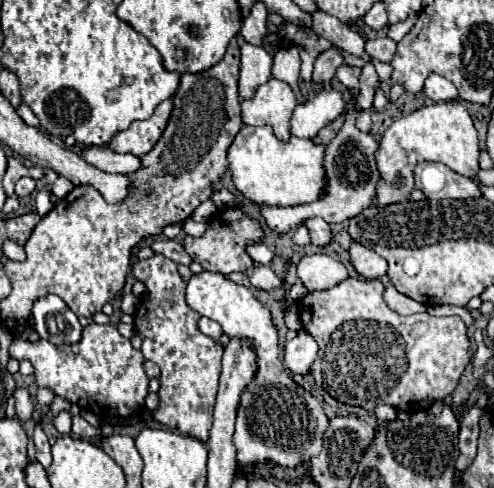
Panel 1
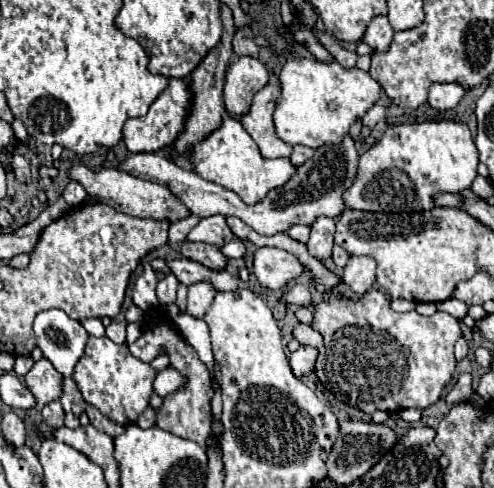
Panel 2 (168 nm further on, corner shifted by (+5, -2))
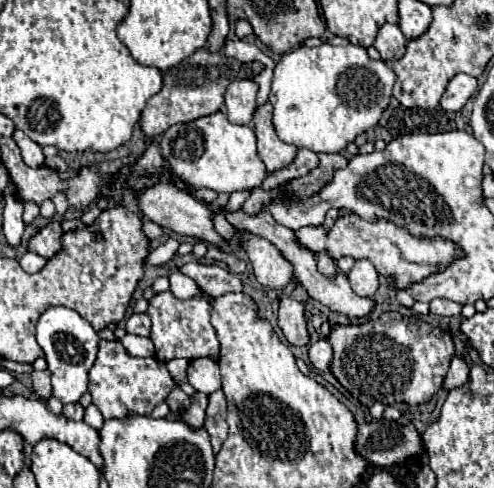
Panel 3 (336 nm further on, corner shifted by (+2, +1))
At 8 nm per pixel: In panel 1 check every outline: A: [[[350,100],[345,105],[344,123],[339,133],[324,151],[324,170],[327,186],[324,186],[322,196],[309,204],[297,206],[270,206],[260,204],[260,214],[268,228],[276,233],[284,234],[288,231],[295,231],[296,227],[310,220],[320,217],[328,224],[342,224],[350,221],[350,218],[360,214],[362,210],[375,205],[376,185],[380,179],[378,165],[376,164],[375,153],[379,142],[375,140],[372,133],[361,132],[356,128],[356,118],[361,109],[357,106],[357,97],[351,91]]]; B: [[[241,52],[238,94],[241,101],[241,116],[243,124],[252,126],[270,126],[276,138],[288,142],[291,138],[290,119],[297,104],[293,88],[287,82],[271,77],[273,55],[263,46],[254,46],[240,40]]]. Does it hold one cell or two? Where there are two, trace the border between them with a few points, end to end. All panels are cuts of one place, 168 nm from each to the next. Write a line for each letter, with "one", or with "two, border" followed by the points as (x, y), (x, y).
A: one
B: two, border (270, 76), (250, 98), (241, 101)

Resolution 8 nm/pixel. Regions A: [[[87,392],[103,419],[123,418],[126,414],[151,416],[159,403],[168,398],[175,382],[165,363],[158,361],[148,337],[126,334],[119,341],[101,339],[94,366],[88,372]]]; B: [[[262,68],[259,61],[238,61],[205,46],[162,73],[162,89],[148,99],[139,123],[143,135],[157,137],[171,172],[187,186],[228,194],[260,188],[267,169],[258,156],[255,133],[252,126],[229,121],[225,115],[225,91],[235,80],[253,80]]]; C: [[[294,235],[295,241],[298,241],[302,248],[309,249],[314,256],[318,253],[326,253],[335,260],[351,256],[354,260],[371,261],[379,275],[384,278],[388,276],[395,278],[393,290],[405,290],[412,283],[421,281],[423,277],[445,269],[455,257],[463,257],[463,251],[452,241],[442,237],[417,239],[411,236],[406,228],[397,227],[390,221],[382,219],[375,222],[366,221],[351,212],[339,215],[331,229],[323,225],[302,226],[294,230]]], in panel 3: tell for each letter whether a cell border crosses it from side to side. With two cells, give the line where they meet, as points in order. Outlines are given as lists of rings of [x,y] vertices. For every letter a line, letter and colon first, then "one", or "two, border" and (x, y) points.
A: two, border (120, 340), (119, 342), (122, 347), (132, 356), (154, 356)
B: two, border (224, 112), (217, 110), (187, 122), (171, 124), (156, 136)
C: one

